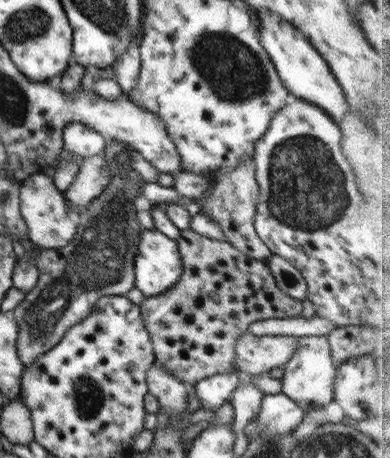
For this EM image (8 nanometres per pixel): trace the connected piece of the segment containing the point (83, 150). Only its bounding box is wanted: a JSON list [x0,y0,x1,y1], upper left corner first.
[62,122,109,159]

